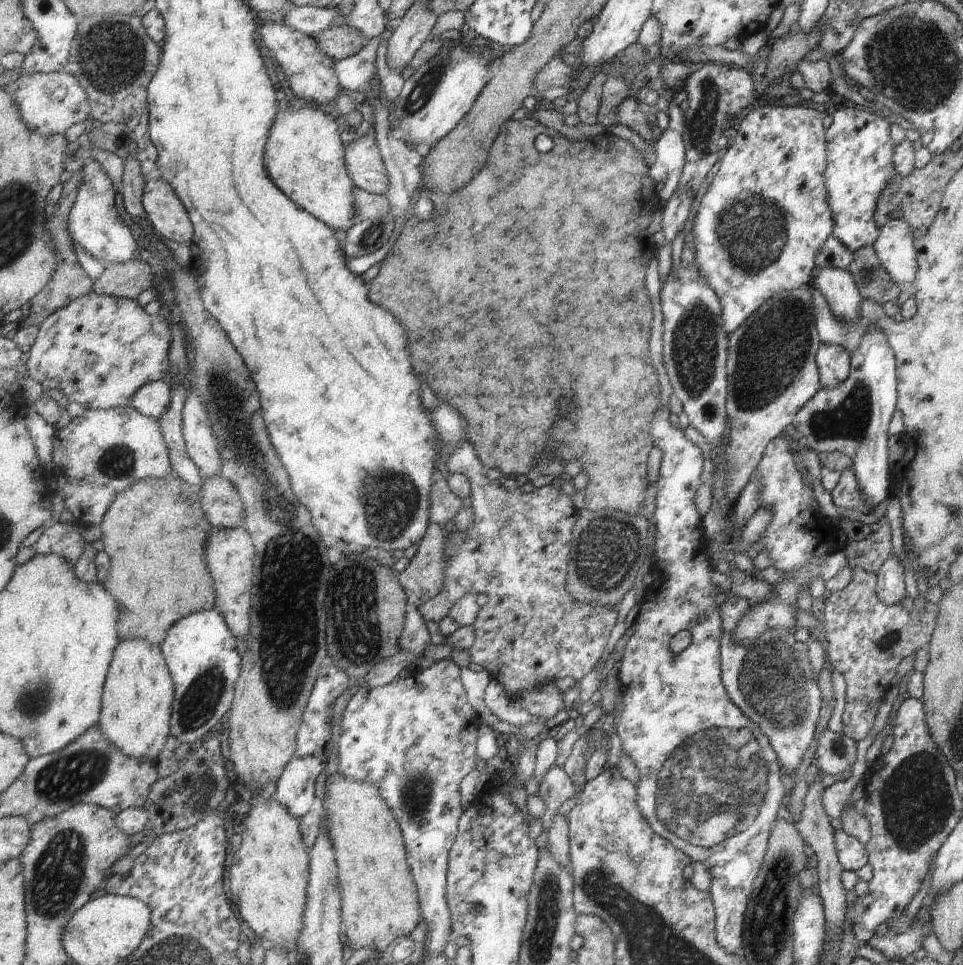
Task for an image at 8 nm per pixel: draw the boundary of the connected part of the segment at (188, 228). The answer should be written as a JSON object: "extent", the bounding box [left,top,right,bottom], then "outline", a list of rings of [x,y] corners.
{"extent":[143,176,196,242],"outline":[[[161,176],[147,182],[143,203],[151,223],[164,238],[174,242],[192,242],[196,230],[191,214],[181,196],[166,179]]]}

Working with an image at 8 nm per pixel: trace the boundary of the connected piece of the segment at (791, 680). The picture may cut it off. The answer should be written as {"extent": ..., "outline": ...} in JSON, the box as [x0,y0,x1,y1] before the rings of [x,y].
{"extent":[719,592,822,776],"outline":[[[729,592],[719,599],[719,604],[723,630],[721,638],[721,677],[724,679],[728,696],[753,723],[761,727],[761,731],[766,735],[777,754],[780,769],[782,768],[785,774],[794,776],[796,768],[800,766],[806,750],[814,740],[816,722],[820,706],[822,706],[821,691],[816,679],[818,674],[812,671],[807,645],[796,640],[797,632],[786,629],[768,629],[745,647],[742,643],[735,641],[734,630],[741,618],[749,612],[751,603],[747,599],[737,597]]]}

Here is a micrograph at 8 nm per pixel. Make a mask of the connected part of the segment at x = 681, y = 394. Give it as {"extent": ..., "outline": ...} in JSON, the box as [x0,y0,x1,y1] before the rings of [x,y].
{"extent":[661,231,730,444],"outline":[[[682,231],[673,244],[674,268],[670,273],[669,279],[662,282],[661,302],[664,314],[664,334],[663,334],[663,358],[667,374],[673,384],[674,393],[684,404],[684,410],[688,414],[691,422],[702,433],[702,436],[710,444],[716,444],[724,430],[726,430],[726,392],[729,392],[730,382],[726,380],[728,366],[726,362],[726,350],[728,348],[728,334],[723,322],[723,310],[720,298],[715,290],[705,281],[701,266],[694,262],[686,265],[682,262],[684,256],[684,246],[686,246],[686,234]]]}

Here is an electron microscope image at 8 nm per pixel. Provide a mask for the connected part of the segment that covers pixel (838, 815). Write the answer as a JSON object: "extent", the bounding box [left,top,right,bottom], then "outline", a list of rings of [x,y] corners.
{"extent":[823,760,867,831],"outline":[[[857,760],[853,764],[851,776],[845,781],[836,781],[833,785],[825,788],[823,792],[823,805],[828,816],[831,818],[831,825],[836,831],[842,830],[842,815],[847,805],[853,804],[855,799],[855,787],[864,776],[867,766],[864,762]]]}

